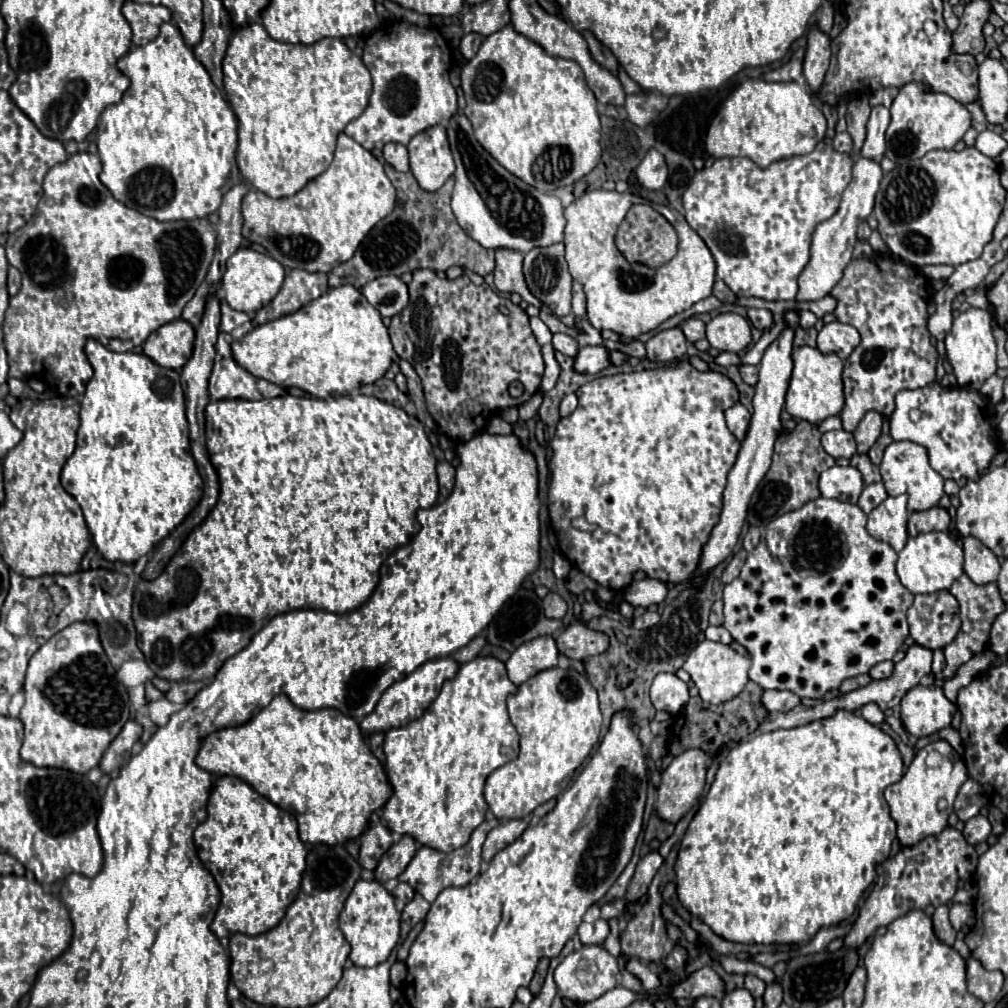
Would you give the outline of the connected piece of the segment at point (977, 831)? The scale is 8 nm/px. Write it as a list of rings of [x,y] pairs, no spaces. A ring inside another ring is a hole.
[[[976,815],[972,819],[966,821],[966,827],[964,827],[964,837],[970,845],[976,845],[980,841],[986,841],[988,835],[990,835],[992,827],[990,827],[990,821],[984,817],[984,815]]]

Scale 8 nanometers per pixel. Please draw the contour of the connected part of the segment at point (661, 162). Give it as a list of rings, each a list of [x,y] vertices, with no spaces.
[[[650,149],[636,169],[636,177],[646,189],[662,189],[668,179],[668,165],[658,149]]]

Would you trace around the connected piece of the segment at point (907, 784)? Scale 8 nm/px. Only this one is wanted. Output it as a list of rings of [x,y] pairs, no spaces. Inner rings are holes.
[[[938,739],[934,743],[928,743],[924,749],[920,749],[906,769],[904,777],[888,785],[884,791],[884,799],[890,805],[892,819],[898,825],[898,839],[902,845],[916,845],[920,839],[928,835],[938,835],[946,825],[948,825],[948,815],[952,813],[954,799],[962,787],[962,783],[968,779],[966,765],[960,757],[956,757],[954,749],[950,747],[948,741]],[[930,751],[938,751],[942,755],[942,763],[938,767],[928,767],[926,765],[926,755]]]

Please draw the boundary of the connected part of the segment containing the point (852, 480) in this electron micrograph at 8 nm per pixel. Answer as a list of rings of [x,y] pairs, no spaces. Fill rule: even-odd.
[[[834,465],[834,467],[820,473],[818,487],[820,487],[820,495],[826,499],[856,503],[862,489],[864,489],[864,481],[862,481],[862,475],[856,467]]]

